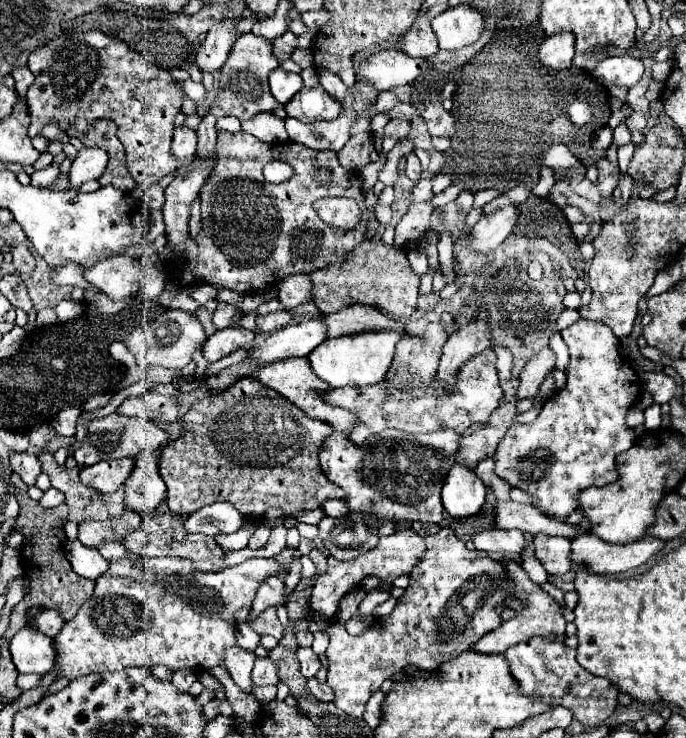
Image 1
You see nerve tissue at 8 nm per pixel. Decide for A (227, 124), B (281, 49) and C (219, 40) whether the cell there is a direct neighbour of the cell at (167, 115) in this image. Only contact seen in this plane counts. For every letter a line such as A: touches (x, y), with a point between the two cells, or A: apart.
A: apart
B: apart
C: apart

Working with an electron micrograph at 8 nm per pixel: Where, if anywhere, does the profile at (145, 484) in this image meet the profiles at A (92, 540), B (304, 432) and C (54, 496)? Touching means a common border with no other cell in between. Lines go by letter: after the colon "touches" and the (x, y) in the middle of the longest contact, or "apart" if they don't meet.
A: touches (134, 510)
B: touches (161, 476)
C: apart

